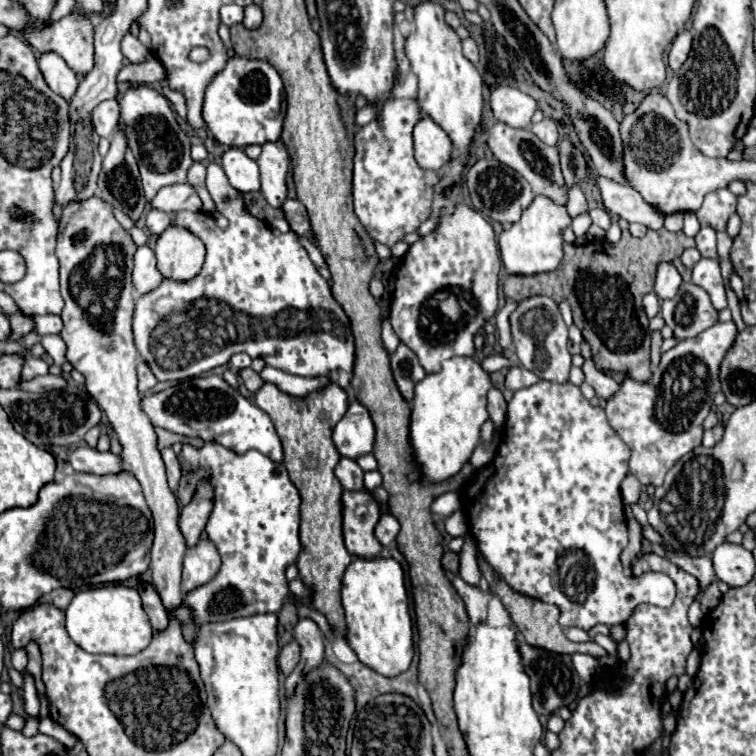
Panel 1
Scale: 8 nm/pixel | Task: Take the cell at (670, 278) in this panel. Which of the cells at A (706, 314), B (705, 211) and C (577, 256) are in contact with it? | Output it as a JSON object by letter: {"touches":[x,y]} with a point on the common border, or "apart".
{"A":{"touches":[675,295]},"B":"apart","C":{"touches":[656,272]}}

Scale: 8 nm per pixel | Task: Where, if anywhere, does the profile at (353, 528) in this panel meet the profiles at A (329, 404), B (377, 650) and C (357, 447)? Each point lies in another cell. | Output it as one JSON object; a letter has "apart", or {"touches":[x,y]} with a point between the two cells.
{"A":{"touches":[342,526]},"B":{"touches":[366,557]},"C":"apart"}

